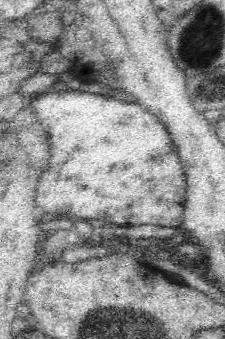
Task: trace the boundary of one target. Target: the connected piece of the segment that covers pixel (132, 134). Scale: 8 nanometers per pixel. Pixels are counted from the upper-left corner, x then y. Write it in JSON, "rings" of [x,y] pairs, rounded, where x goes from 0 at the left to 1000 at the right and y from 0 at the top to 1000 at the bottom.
{"rings":[[[307,265],[196,274],[111,319],[138,322],[191,381],[218,395],[222,478],[182,513],[151,596],[173,625],[298,625],[351,643],[458,649],[520,667],[707,661],[782,673],[827,711],[858,711],[849,690],[791,673],[818,643],[827,525],[769,416],[724,363],[613,304],[520,301],[444,271]]]}

